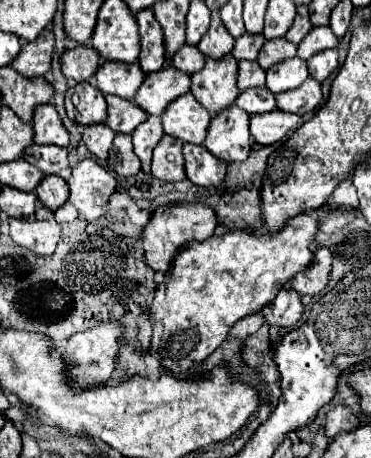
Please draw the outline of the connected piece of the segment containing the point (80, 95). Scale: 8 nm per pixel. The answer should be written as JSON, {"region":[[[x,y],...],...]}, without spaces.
{"region":[[[91,81],[69,87],[65,93],[65,107],[69,119],[81,125],[103,123],[107,117],[105,97]]]}

